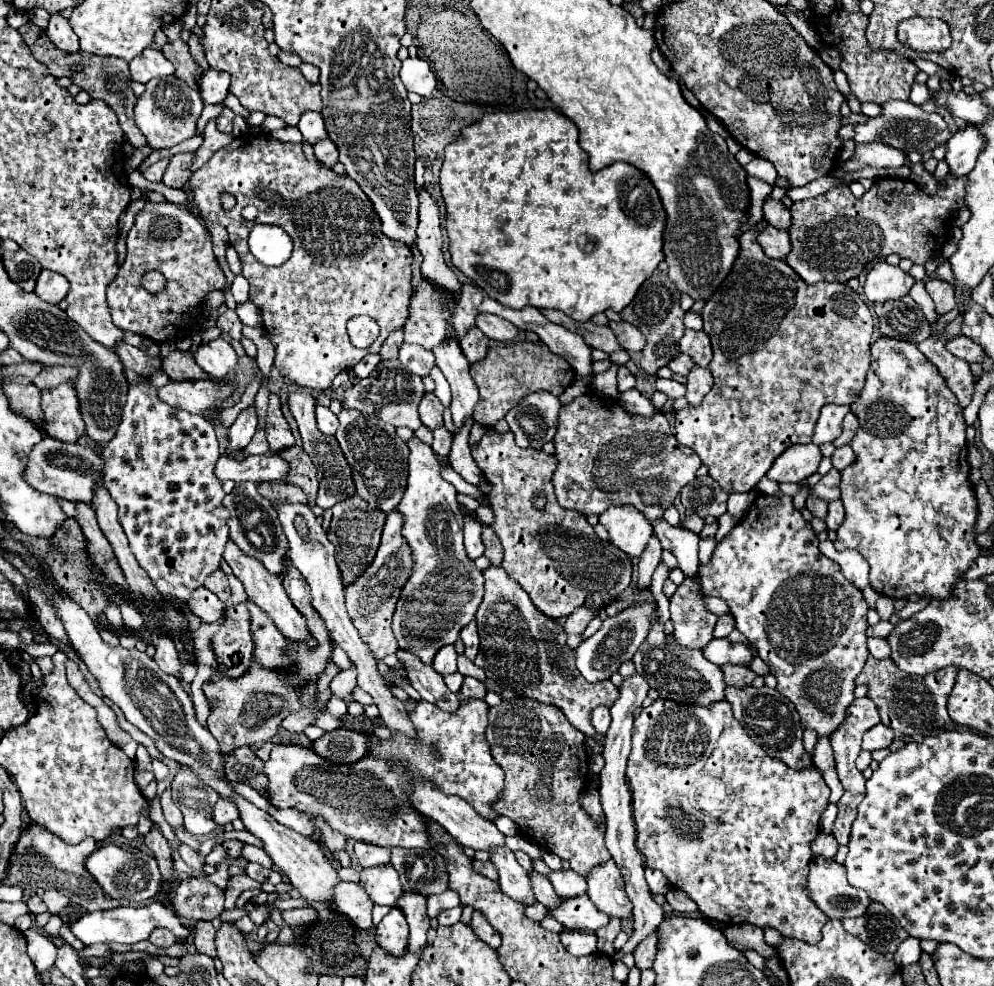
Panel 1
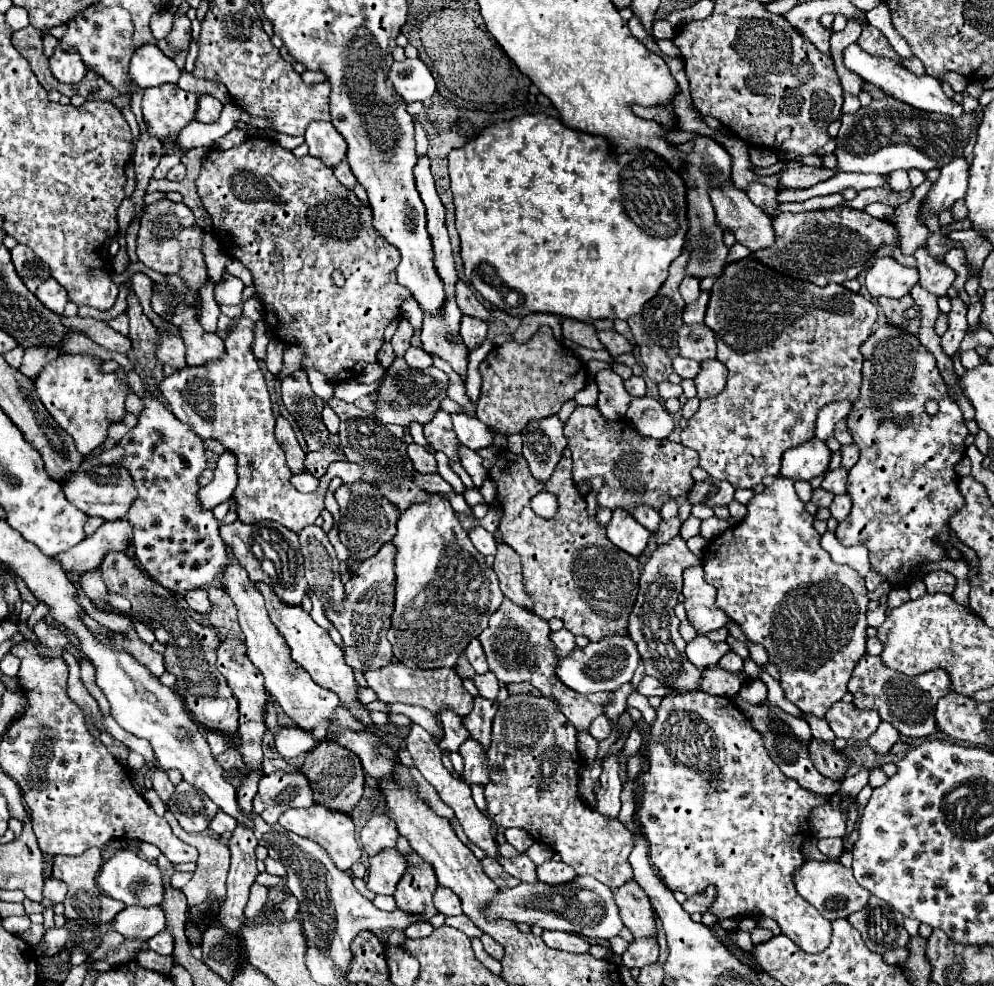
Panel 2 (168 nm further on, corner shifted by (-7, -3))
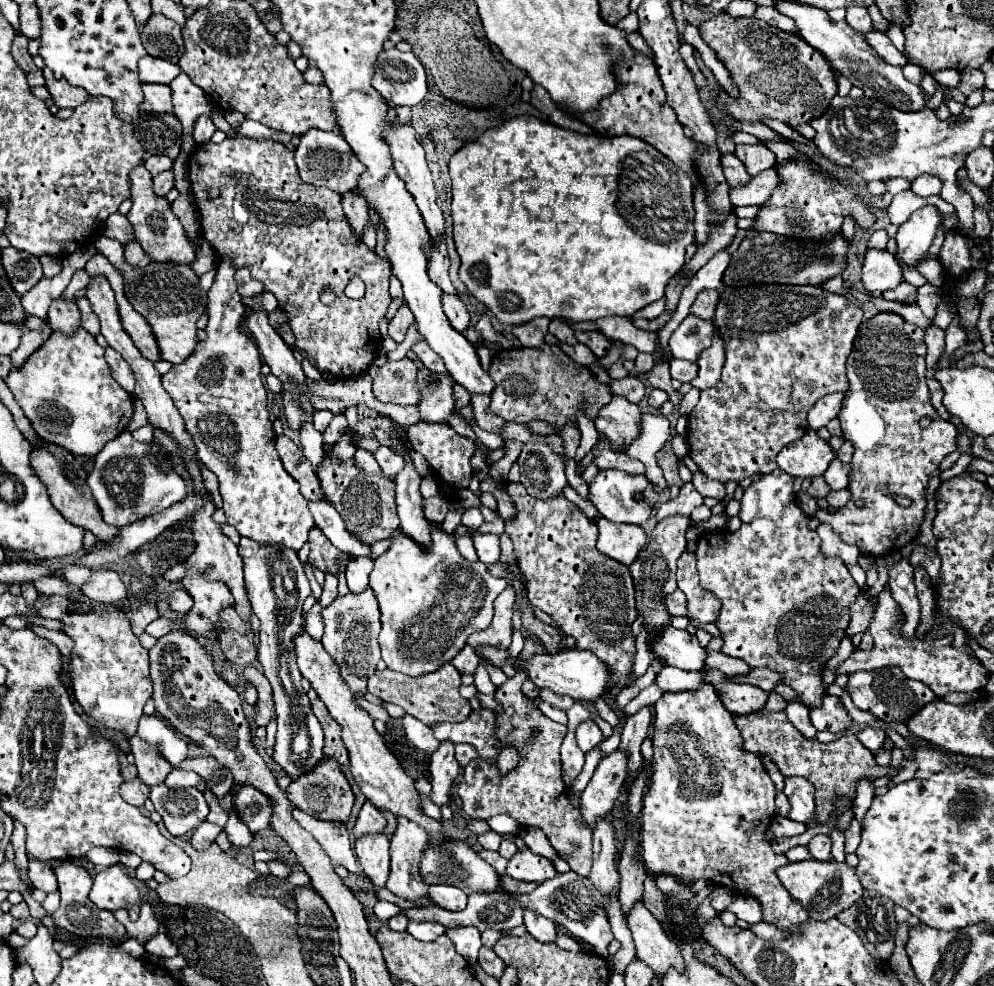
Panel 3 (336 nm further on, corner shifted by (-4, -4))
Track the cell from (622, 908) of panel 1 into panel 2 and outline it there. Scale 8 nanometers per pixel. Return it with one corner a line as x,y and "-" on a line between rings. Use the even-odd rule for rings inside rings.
635,880
625,882
613,892
615,904
619,908
619,916
623,924
631,930
635,938
653,936
655,934
655,914
649,904
649,898
641,890

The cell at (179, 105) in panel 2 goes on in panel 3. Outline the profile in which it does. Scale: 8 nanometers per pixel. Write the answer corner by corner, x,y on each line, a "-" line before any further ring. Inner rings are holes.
142,85
142,93
144,93
144,99
140,103
140,107
144,111
154,111
154,113
160,113
160,111
172,111
172,93
170,93
170,87
168,85

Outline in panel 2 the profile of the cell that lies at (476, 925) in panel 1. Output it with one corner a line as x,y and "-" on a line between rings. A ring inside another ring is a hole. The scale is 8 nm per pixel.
483,934
483,936
481,936
481,942
483,942
483,948
485,948
487,954
491,954
491,956
497,958
497,960
503,958
503,946
499,946
499,942
495,942
489,934

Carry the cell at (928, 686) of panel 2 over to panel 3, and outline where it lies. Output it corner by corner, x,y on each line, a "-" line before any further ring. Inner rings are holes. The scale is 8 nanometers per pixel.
882,667
880,671
858,671
848,675
848,693
852,695
852,703
858,709
870,711
878,721
884,721
884,723
904,723
908,715
914,715
926,703
936,699
930,687
926,687
920,681
906,679
906,675
898,667

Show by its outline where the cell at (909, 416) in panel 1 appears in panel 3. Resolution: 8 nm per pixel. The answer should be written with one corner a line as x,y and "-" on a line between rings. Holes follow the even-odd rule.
880,311
878,315
866,319
860,323
860,331
856,335
856,343
852,347
852,353
848,355
848,383
850,389
844,397
842,411
838,415
842,423
844,439
854,445
854,457
852,457
852,473
848,489
852,493
850,501
834,511
824,513
820,519
824,523
830,523
836,533
842,535
844,541
856,545
862,553
868,555
886,555
890,551
898,551
918,535
918,525
924,519
924,491
930,479
930,473
938,469
940,461
956,449
956,437
958,431
952,423
942,421
936,413
936,409
930,403
930,393
926,387
926,343
924,343
924,329
908,323
898,313
-
930,417
932,423
928,427
920,427
920,419
-
892,495
906,497
908,505
900,505
892,499
-
864,499
864,507
858,507
856,501

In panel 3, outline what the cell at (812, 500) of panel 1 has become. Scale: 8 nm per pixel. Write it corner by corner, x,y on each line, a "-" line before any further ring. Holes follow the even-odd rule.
820,475
820,477
814,477
814,479
812,479
808,493
810,493
814,499
820,499
820,497
826,497
826,495
830,493
830,487
828,487
828,483
824,481
824,477

